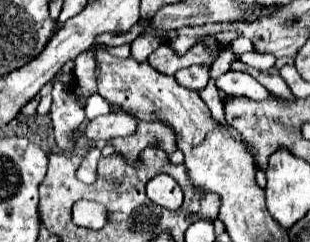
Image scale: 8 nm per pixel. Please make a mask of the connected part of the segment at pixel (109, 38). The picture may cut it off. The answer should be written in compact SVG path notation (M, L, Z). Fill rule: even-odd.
M134 25L134 29L128 35L116 35L116 33L102 33L98 35L98 43L106 43L106 45L130 45L140 33L140 25Z

